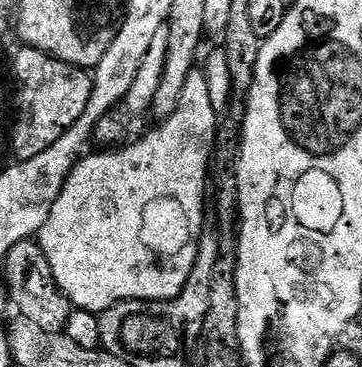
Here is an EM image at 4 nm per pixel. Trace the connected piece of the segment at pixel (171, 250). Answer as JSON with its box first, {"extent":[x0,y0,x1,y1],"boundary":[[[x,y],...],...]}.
{"extent":[39,70,219,314],"boundary":[[[195,70],[187,78],[187,86],[183,86],[183,94],[179,98],[179,106],[175,114],[156,125],[154,132],[146,134],[142,140],[134,139],[132,142],[112,150],[97,150],[77,161],[71,170],[55,206],[51,206],[51,214],[39,233],[39,243],[43,254],[47,254],[47,262],[51,262],[51,270],[55,274],[55,282],[69,299],[74,309],[100,314],[106,312],[124,300],[170,300],[175,298],[187,286],[191,278],[191,270],[199,254],[199,241],[206,231],[205,225],[205,179],[211,176],[211,157],[215,152],[217,134],[219,131],[219,110],[211,102],[211,90],[207,90],[207,78],[204,71]]]}

